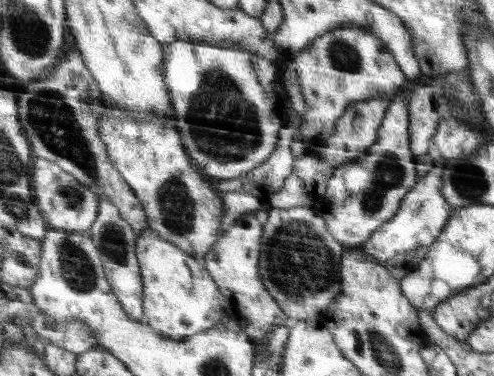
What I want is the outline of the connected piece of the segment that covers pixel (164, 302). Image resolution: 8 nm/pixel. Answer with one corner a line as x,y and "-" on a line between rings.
151,228
139,234
139,265
145,283
145,323
164,338
175,341
207,332
229,316
231,301
218,289
203,264

